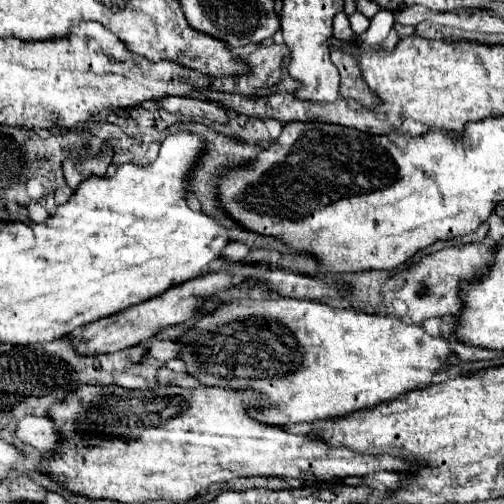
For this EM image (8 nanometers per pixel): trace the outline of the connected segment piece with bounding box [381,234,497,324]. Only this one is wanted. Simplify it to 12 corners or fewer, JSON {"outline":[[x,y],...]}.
{"outline":[[497,240],[449,246],[393,274],[389,314],[459,314],[461,284],[489,272]]}

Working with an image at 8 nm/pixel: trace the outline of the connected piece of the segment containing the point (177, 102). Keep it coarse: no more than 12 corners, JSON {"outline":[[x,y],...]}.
{"outline":[[169,96],[155,100],[163,110],[227,122],[217,102]]}

